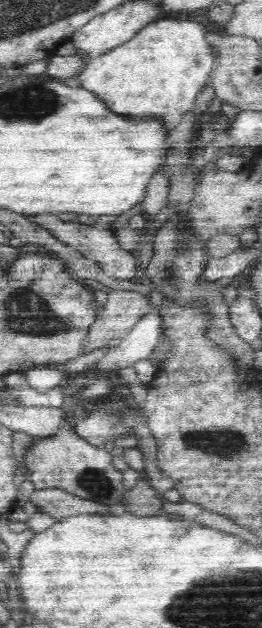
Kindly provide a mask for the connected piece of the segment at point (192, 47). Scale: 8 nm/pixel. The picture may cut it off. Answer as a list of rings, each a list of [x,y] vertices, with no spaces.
[[[187,18],[157,20],[142,27],[126,42],[111,47],[104,54],[89,58],[83,68],[76,73],[76,78],[79,79],[80,88],[97,94],[111,112],[131,120],[155,118],[169,132],[175,126],[179,126],[183,114],[193,110],[191,106],[196,101],[197,94],[217,64],[210,49],[211,44],[206,42],[206,33],[204,26],[195,20]]]

